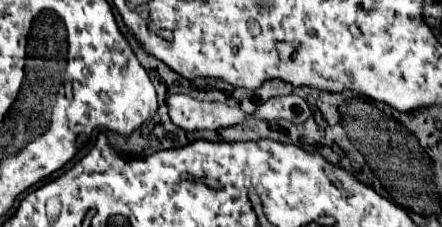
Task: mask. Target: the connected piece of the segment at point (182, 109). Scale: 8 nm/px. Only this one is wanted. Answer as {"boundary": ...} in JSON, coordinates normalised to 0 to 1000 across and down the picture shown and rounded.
{"boundary":[[[387,419],[378,436],[378,471],[387,533],[423,577],[446,577],[446,568],[491,577],[500,559],[518,559],[554,524],[550,489],[536,471],[446,445],[428,419]]]}

